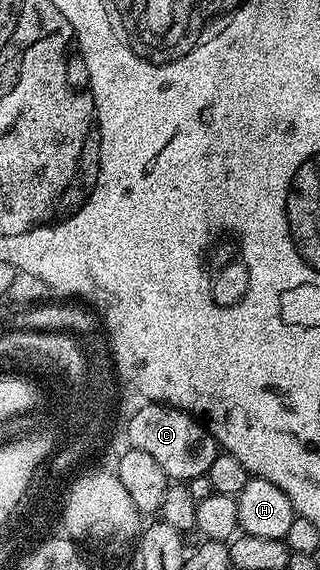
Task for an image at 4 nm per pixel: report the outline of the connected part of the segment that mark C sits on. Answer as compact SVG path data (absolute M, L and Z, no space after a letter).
M164 406L142 410L134 417L133 424L124 428L129 448L145 451L160 463L160 471L174 483L188 483L196 475L208 473L212 463L220 454L220 446L209 429L196 417L182 409Z

